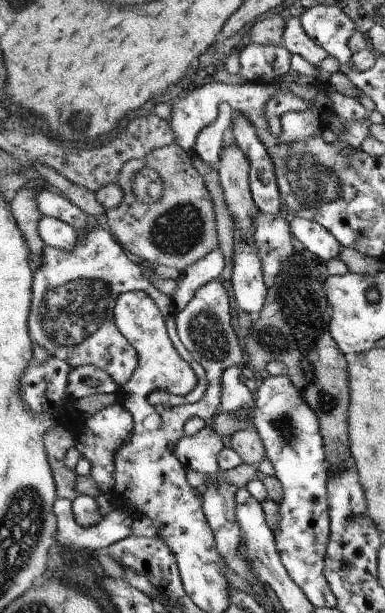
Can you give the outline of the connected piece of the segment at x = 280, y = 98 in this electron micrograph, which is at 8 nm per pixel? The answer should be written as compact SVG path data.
M285 90L278 91L272 99L268 99L264 115L268 121L268 131L272 133L272 137L278 137L282 131L282 117L288 112L302 113L308 107L312 107L312 103L304 101L302 97L294 95L294 93L286 93Z

